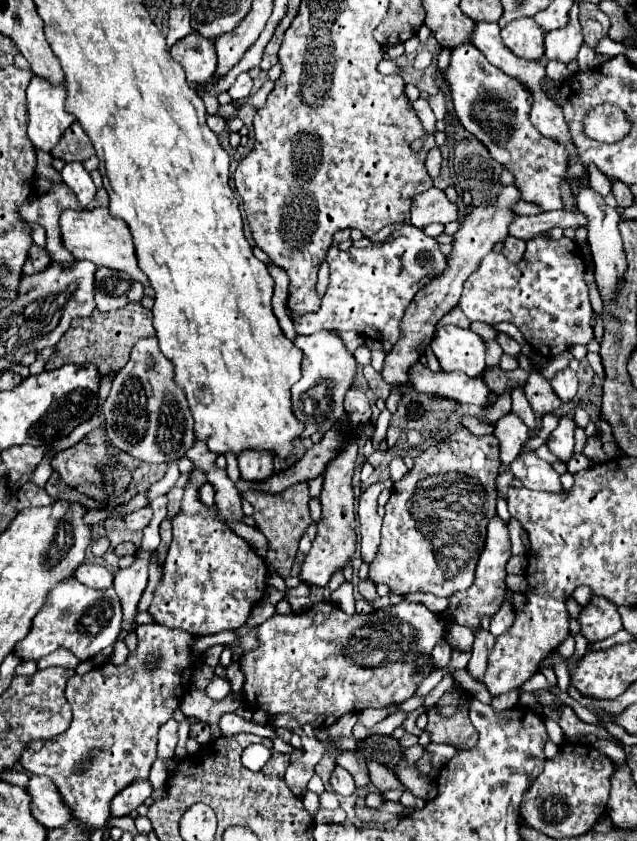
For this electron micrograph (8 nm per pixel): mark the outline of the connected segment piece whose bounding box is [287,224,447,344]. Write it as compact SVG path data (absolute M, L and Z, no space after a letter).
M405 224L397 228L385 242L373 242L367 248L339 250L335 244L327 252L331 266L329 286L317 312L297 316L287 308L293 318L297 334L313 334L319 330L353 330L373 340L389 340L397 344L401 338L401 320L421 286L441 276L447 258L441 254L439 242L427 236L421 228Z

